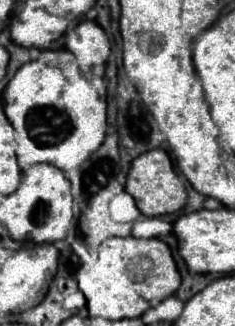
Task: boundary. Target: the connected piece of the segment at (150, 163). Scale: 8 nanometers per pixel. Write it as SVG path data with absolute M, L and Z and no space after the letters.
M165 149L147 151L145 155L137 157L131 163L131 171L129 171L129 177L127 177L125 191L129 195L133 195L133 199L137 201L139 211L143 215L147 215L147 217L177 213L187 205L187 189L183 185L183 181L179 179L179 175L175 173L173 161L171 161L171 157L169 157L169 153Z

